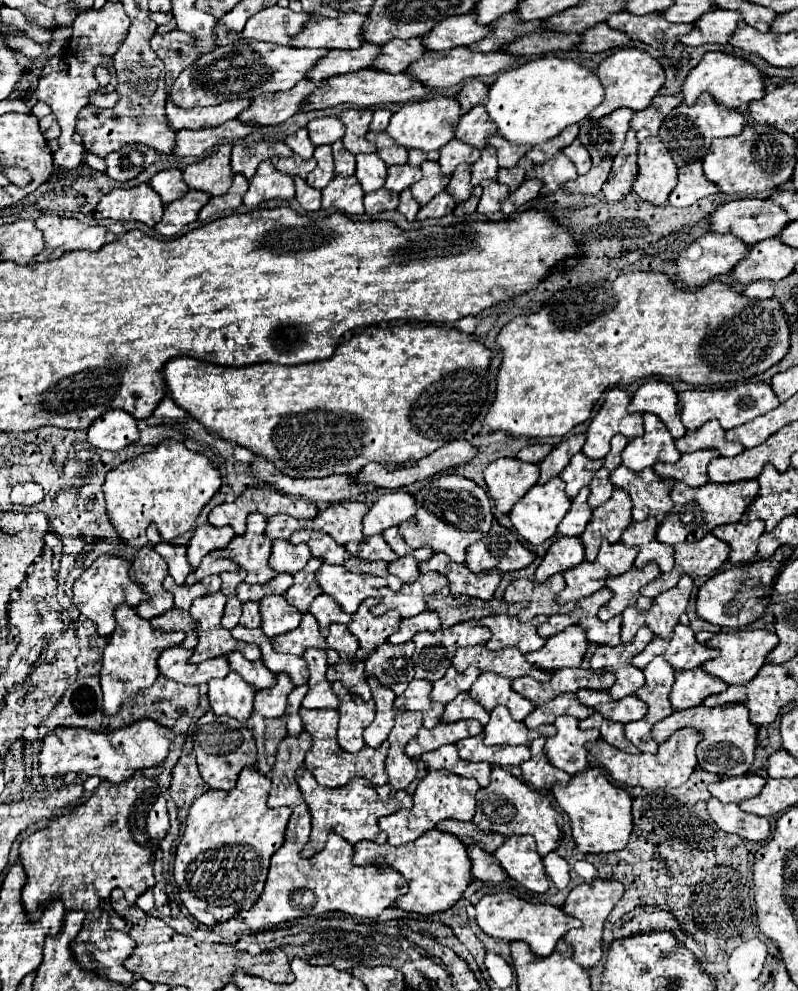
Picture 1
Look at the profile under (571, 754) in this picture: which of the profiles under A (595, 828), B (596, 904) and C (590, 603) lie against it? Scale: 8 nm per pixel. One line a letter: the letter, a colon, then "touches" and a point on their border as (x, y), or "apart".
A: touches (581, 771)
B: apart
C: apart

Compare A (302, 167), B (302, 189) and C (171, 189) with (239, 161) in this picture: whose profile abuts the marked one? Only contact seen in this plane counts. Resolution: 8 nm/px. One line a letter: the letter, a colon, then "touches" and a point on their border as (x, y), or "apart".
A: touches (281, 157)
B: apart
C: apart

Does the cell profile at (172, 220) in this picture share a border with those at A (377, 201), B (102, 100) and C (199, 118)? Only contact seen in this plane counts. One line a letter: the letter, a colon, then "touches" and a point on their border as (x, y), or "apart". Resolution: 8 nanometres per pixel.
A: apart
B: apart
C: apart

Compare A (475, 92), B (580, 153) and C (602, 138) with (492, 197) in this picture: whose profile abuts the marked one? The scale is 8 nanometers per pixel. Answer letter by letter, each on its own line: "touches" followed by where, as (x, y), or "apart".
A: apart
B: apart
C: apart

